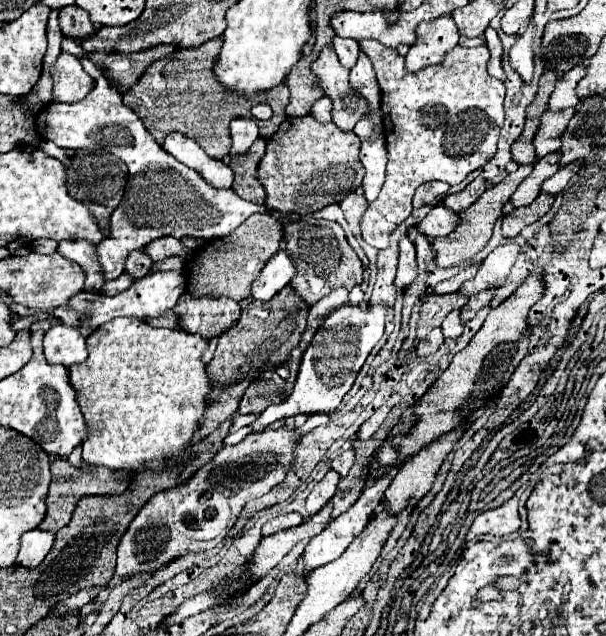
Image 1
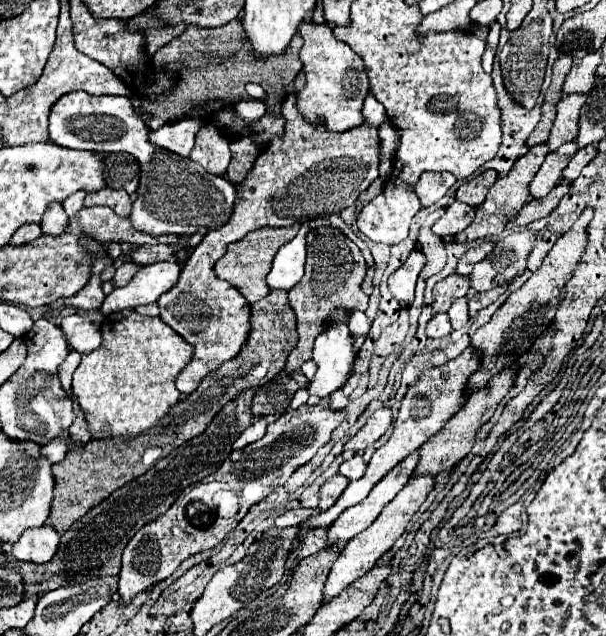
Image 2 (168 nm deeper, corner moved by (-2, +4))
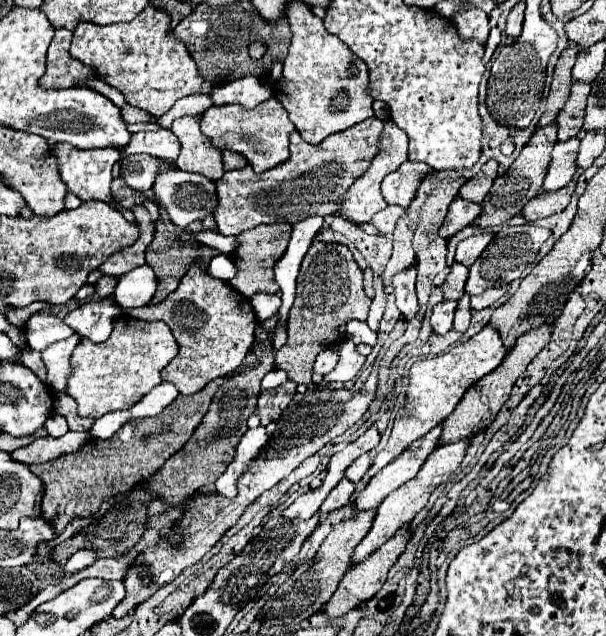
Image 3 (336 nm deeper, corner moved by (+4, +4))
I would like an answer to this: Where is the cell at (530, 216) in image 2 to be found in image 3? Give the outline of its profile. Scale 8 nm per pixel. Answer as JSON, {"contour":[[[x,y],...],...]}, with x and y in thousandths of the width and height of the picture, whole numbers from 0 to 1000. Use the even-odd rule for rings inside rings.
{"contour":[[[950,285],[937,288],[931,297],[921,297],[921,300],[911,300],[911,303],[891,303],[888,310],[881,310],[868,325],[865,325],[865,341],[868,347],[884,347],[884,344],[894,344],[894,341],[908,341],[914,335],[924,335],[937,325],[941,319],[941,310],[950,297]]]}

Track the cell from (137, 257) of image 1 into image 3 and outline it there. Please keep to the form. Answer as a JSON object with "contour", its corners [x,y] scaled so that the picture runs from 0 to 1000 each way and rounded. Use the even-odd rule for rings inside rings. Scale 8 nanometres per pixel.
{"contour":[[[178,432],[165,436],[162,445],[155,448],[155,464],[158,464],[158,467],[182,467],[182,464],[188,461],[191,445],[195,445],[191,436],[178,436]]]}

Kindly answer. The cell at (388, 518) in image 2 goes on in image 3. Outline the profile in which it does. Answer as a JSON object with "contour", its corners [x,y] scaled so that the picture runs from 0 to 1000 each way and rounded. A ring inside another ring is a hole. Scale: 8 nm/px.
{"contour":[[[776,687],[769,690],[759,690],[759,693],[749,693],[749,697],[733,697],[726,700],[713,715],[710,722],[703,722],[703,731],[696,731],[696,737],[690,741],[690,747],[683,753],[677,753],[673,759],[667,759],[663,766],[650,769],[624,797],[624,807],[620,807],[620,816],[617,816],[617,825],[614,832],[607,835],[607,841],[594,851],[594,857],[584,863],[584,873],[581,873],[581,888],[591,888],[594,882],[601,882],[617,863],[624,863],[627,857],[634,857],[667,822],[677,822],[690,803],[696,803],[710,785],[710,778],[716,775],[716,769],[729,759],[739,756],[739,750],[759,734],[766,715],[769,715],[769,706],[776,700]]]}

